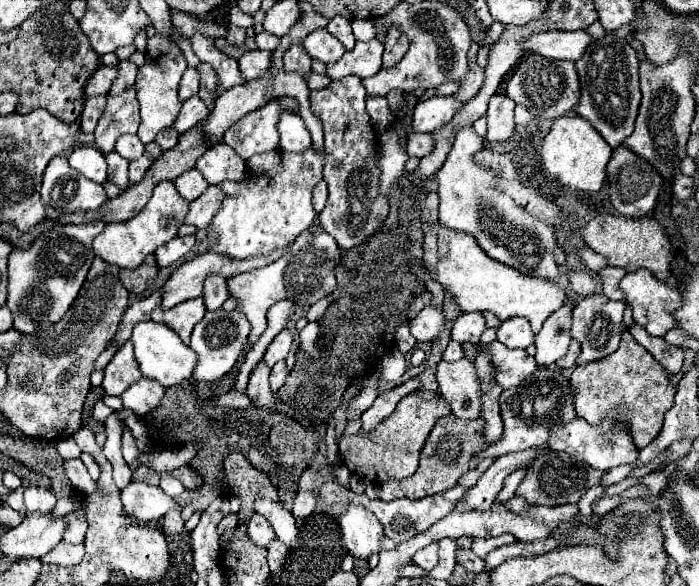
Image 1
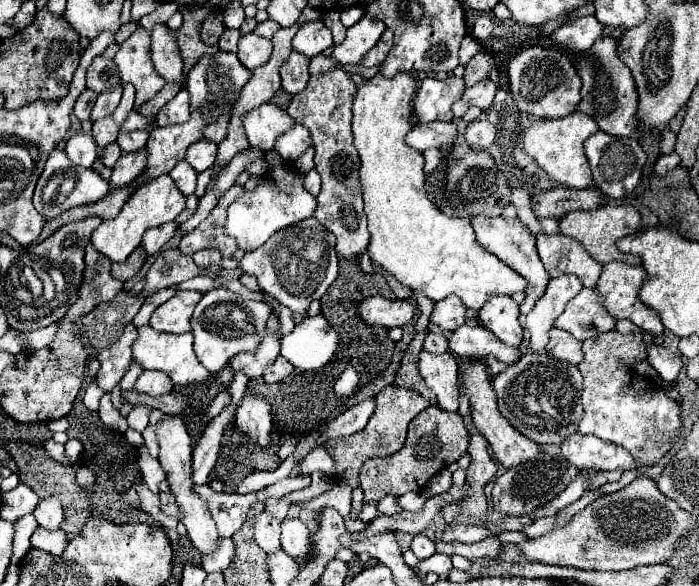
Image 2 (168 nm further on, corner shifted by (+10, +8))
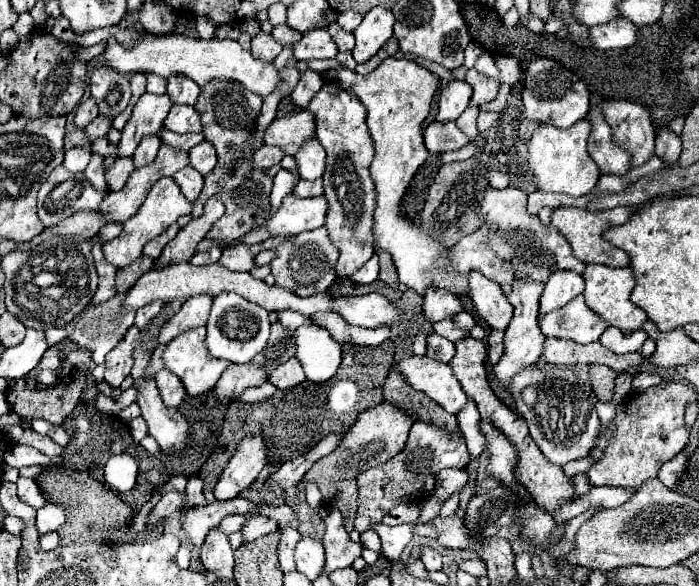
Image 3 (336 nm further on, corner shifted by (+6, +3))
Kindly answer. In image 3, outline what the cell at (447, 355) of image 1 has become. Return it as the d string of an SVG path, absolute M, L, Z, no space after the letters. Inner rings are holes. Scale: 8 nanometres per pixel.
M431 333L427 337L427 355L431 359L449 363L453 359L453 355L455 355L455 345L449 339L445 339L445 337L437 335L437 333Z

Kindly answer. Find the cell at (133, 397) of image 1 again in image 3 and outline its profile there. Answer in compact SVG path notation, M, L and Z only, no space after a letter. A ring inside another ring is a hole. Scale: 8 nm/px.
M161 369L157 375L155 375L155 383L157 383L157 389L161 393L161 399L169 405L169 407L177 407L183 397L185 397L185 387L181 383L181 379L177 375L173 375L171 371L167 369Z

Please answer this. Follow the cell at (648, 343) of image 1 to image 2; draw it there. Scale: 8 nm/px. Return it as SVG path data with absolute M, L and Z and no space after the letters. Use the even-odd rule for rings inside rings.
M643 332L643 338L647 342L647 362L661 374L661 378L667 384L671 384L679 376L679 372L683 368L681 356L673 354L671 350L667 350L663 346L655 346L653 336L647 334L647 332Z

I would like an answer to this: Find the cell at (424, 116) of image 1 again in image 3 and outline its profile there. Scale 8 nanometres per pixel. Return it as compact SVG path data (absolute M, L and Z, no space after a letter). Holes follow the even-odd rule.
M449 81L447 89L443 89L439 93L439 99L437 99L437 105L439 105L439 111L437 111L437 121L445 123L445 121L455 121L469 105L469 99L471 99L471 87L467 81Z

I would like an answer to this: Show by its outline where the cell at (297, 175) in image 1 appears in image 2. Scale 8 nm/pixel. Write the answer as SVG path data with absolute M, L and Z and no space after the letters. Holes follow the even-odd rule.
M285 162L277 164L267 176L265 182L253 190L253 192L245 192L241 200L235 200L229 210L227 210L227 226L225 226L225 234L233 236L239 244L239 248L245 250L255 250L257 246L265 244L267 238L281 230L287 228L295 222L301 222L305 218L311 218L317 206L315 196L311 196L303 186L303 174L289 168Z

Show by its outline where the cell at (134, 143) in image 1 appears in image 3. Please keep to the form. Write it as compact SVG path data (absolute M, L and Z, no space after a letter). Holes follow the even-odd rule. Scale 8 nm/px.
M147 135L135 149L135 165L137 167L143 167L147 163L151 163L155 157L157 157L157 149L161 145L161 139L157 139L157 135Z

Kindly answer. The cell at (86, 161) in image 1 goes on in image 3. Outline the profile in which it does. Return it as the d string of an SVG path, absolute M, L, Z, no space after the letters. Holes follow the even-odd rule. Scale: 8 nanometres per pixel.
M71 147L71 149L65 151L63 165L69 171L77 173L77 171L85 171L85 167L89 165L89 159L91 159L91 153L87 149L83 149L83 147Z

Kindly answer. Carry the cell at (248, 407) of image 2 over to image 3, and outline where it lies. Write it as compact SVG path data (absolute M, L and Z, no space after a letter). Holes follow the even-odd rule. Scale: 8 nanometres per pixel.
M245 435L245 439L237 445L231 455L227 467L223 469L219 483L213 493L217 501L227 501L237 497L243 489L247 489L261 469L267 465L267 443L261 435Z

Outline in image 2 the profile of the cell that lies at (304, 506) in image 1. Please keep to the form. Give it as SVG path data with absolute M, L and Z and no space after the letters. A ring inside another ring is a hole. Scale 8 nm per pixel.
M281 498L281 500L267 500L267 502L265 502L265 512L271 514L273 518L277 518L277 520L285 520L283 516L287 514L289 506L291 506L291 500L287 500L287 498Z

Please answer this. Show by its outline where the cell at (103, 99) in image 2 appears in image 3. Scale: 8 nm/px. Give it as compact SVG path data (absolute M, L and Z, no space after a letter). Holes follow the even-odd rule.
M99 115L95 117L87 127L85 127L85 133L89 135L89 139L97 139L97 137L105 137L107 131L111 129L111 119L105 117L105 115Z

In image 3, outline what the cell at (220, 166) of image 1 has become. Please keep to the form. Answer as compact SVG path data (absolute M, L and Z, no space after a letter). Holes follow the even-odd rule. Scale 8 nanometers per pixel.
M203 141L203 143L195 145L193 149L189 149L189 161L201 175L211 173L217 165L217 155L215 155L213 145L209 141Z

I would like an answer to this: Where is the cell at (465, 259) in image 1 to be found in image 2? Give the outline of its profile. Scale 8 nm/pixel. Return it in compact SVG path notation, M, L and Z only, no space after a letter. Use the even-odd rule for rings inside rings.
M401 72L401 74L395 74L393 78L385 78L383 74L377 74L373 76L373 78L369 78L367 82L363 82L361 86L359 86L359 90L357 90L356 97L353 103L353 117L352 117L352 131L355 134L355 148L357 148L357 152L359 152L359 156L361 156L361 186L363 186L363 200L365 200L365 214L367 214L367 218L369 218L369 248L367 248L367 252L369 252L369 256L371 256L371 260L375 262L375 264L379 264L383 270L387 270L389 274L393 274L403 286L409 286L411 290L415 290L415 292L421 292L423 296L427 296L429 300L439 300L439 298L445 298L445 296L449 296L449 294L457 294L461 300L463 300L463 304L467 306L467 308L473 308L473 310L479 310L479 306L483 306L485 304L485 298L489 296L489 294L513 294L513 292L525 292L527 290L527 286L529 284L525 284L525 278L521 278L515 270L511 270L507 264L503 264L495 254L491 254L491 252L487 252L487 250L483 250L479 244L477 244L477 240L475 240L475 232L473 232L473 228L471 228L471 222L467 220L467 218L449 218L449 216L445 216L429 198L427 198L427 194L425 194L425 174L423 174L423 154L419 152L419 150L415 150L415 148L409 148L407 144L405 144L405 136L407 136L407 132L413 128L413 122L411 122L411 116L413 116L413 98L415 98L415 94L417 94L417 80L411 76L411 74L407 74L407 72Z

